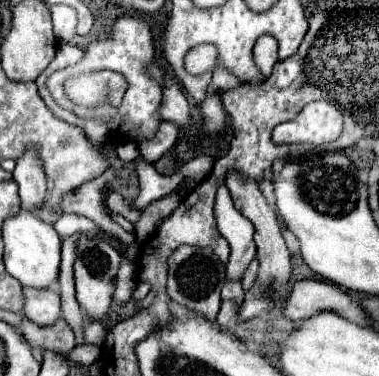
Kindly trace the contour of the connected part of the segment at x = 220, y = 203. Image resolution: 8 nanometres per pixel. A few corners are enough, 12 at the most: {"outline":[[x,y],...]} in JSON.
{"outline":[[218,189],[218,229],[232,249],[226,279],[242,281],[256,257],[254,225]]}

